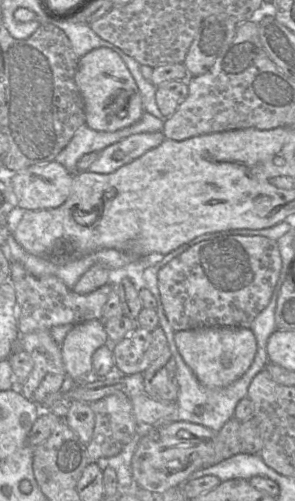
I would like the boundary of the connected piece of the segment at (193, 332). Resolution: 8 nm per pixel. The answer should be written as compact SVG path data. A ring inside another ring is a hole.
M198 327L176 331L174 339L185 363L199 382L208 388L227 387L241 378L251 366L257 352L256 337L247 327Z

